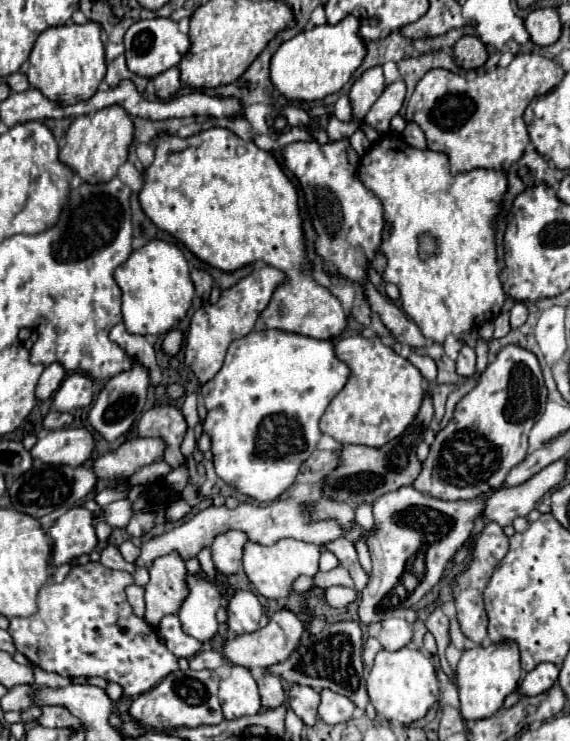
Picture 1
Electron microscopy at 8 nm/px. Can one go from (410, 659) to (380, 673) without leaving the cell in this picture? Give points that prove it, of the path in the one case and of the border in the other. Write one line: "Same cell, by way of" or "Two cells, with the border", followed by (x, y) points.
Same cell, by way of (395, 670)

